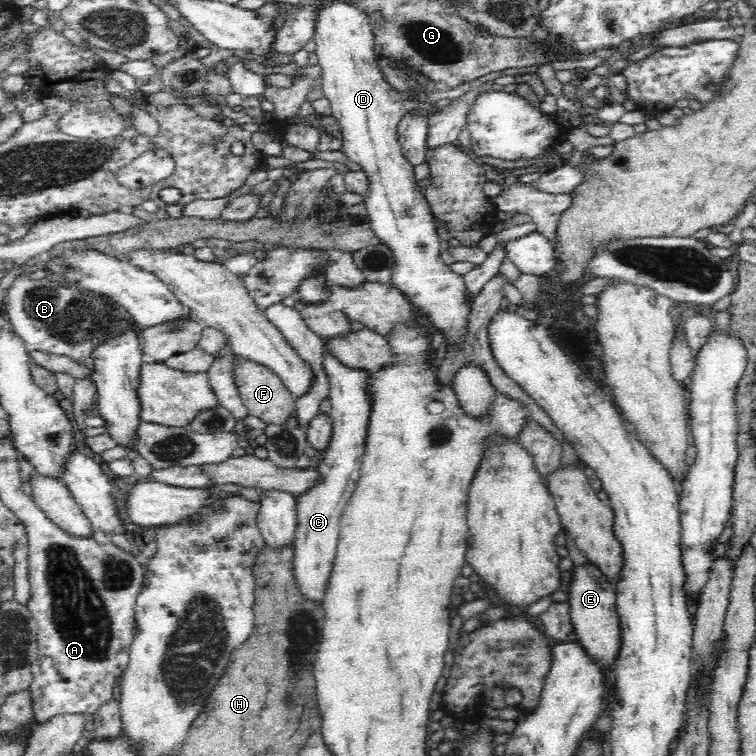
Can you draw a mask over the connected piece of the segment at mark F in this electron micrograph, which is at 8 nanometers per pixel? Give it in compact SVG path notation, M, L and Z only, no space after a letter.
M236 357L238 357L238 362L234 362L233 366L234 384L248 415L257 416L268 424L281 423L290 413L294 413L295 399L293 394L270 367L244 357Z

